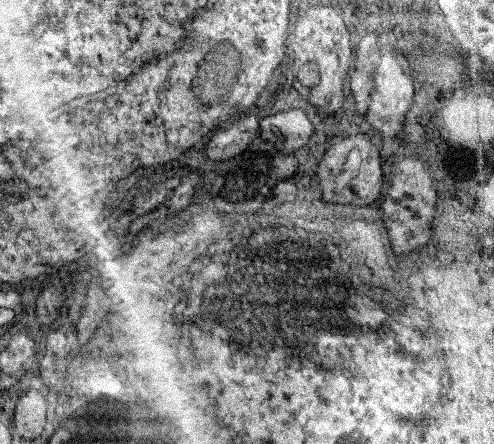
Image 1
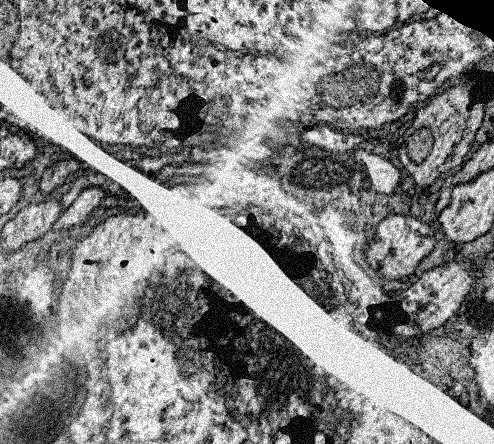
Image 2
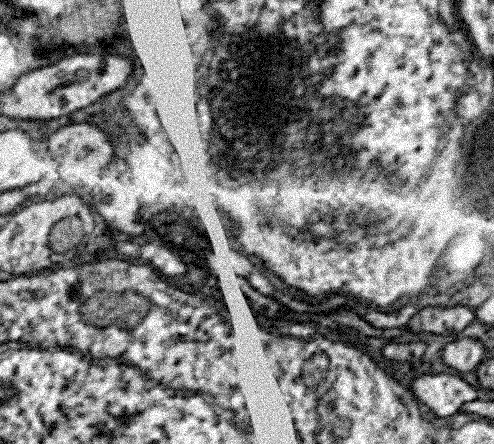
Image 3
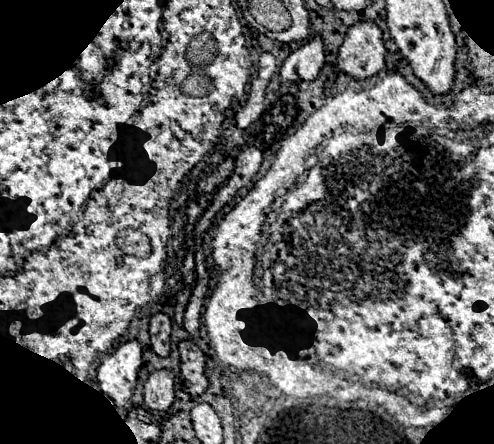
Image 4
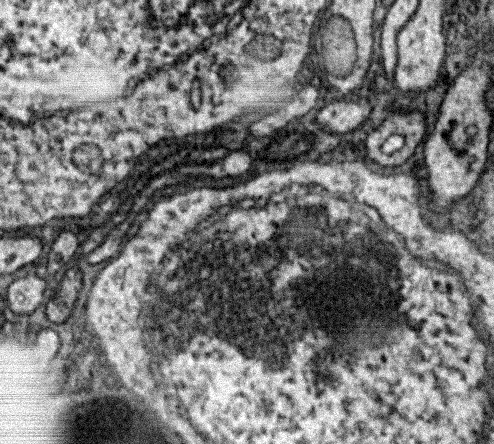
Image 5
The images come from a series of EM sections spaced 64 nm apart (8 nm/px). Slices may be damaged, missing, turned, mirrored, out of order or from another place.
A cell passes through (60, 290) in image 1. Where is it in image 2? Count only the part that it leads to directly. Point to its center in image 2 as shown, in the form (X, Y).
(58, 174)

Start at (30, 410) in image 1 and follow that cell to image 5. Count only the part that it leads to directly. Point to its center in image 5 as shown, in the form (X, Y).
(47, 344)

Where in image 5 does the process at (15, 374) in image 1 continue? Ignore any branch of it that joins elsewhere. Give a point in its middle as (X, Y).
(25, 296)

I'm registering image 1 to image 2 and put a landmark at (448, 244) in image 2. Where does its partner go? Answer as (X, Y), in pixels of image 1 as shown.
(391, 124)

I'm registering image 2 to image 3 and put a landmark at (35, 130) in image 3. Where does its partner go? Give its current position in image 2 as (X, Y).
(454, 238)

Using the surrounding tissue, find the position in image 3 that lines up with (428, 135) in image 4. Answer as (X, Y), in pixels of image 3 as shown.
(200, 73)

